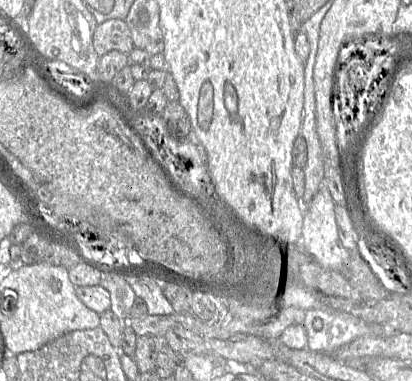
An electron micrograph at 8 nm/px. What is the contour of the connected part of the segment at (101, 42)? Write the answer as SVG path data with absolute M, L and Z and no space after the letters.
M109 19L98 24L93 34L93 47L99 58L111 50L129 55L134 44L125 20Z

